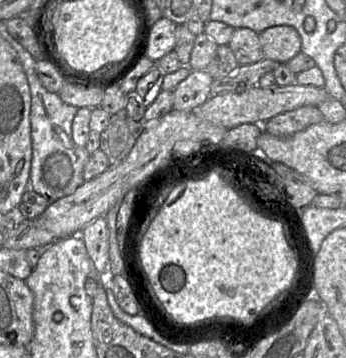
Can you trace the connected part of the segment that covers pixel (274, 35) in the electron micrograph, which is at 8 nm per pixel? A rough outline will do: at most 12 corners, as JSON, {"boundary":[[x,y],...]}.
{"boundary":[[288,25],[259,33],[266,59],[287,63],[301,52]]}

